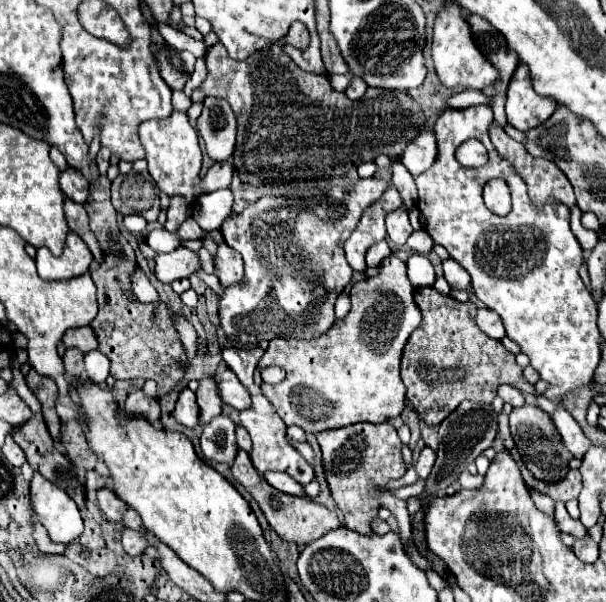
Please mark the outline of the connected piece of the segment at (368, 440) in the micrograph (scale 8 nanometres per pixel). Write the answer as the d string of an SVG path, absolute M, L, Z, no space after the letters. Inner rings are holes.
M391 422L383 424L351 424L345 428L325 430L315 434L321 454L325 478L331 490L331 496L339 510L345 516L345 526L359 534L373 534L371 520L377 516L379 502L369 496L369 486L385 490L389 480L397 480L405 474L407 466L401 456L401 440Z

